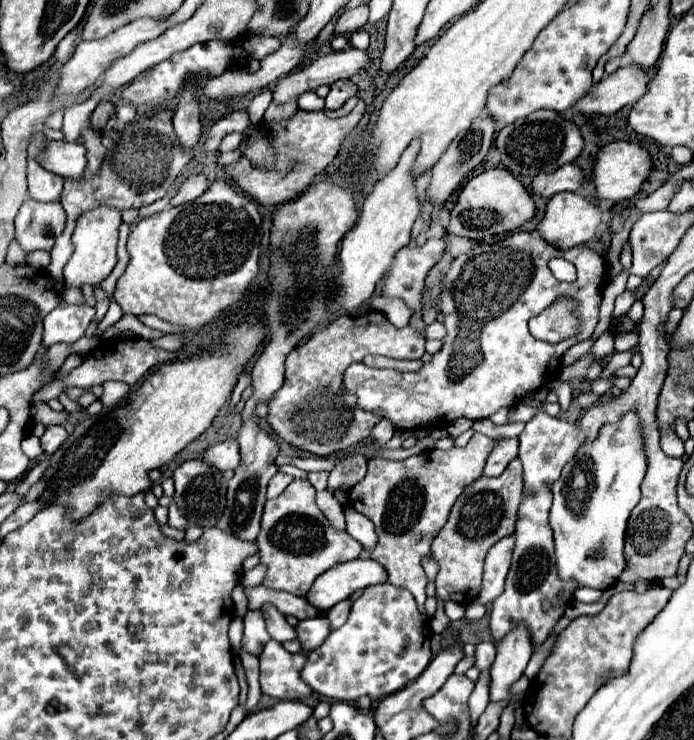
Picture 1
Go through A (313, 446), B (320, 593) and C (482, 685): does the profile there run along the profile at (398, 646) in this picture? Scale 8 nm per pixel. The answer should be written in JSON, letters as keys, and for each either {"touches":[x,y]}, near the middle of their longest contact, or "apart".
{"A":"apart","B":{"touches":[375,584]},"C":"apart"}

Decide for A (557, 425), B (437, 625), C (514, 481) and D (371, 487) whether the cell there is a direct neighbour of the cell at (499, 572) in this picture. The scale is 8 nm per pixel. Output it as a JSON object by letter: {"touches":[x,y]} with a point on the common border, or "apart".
{"A":{"touches":[508,569]},"B":"apart","C":{"touches":[484,563]},"D":"apart"}

